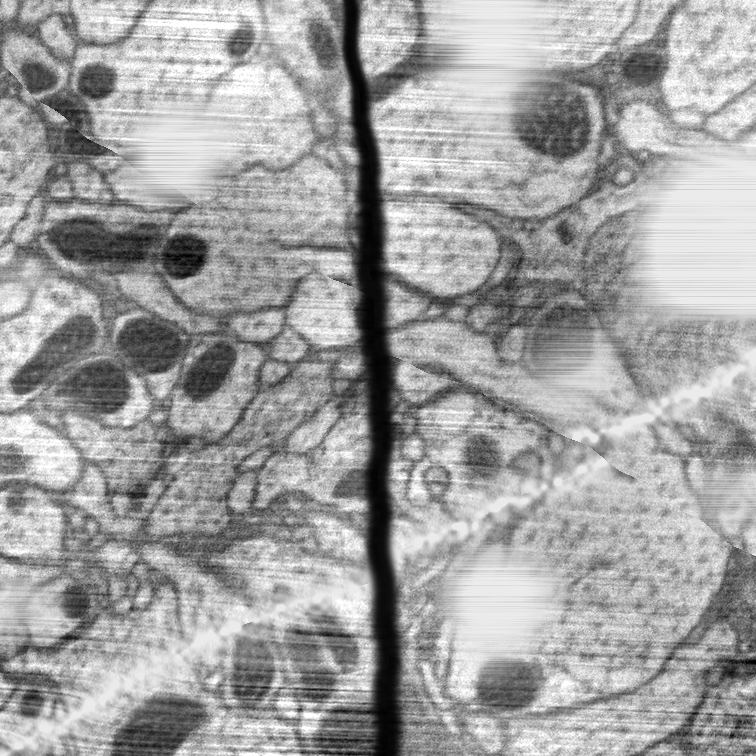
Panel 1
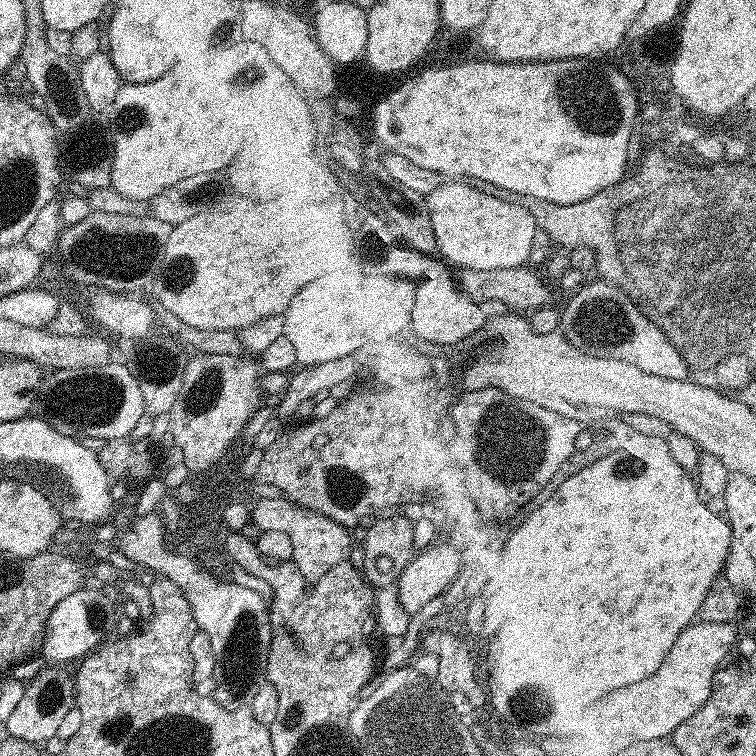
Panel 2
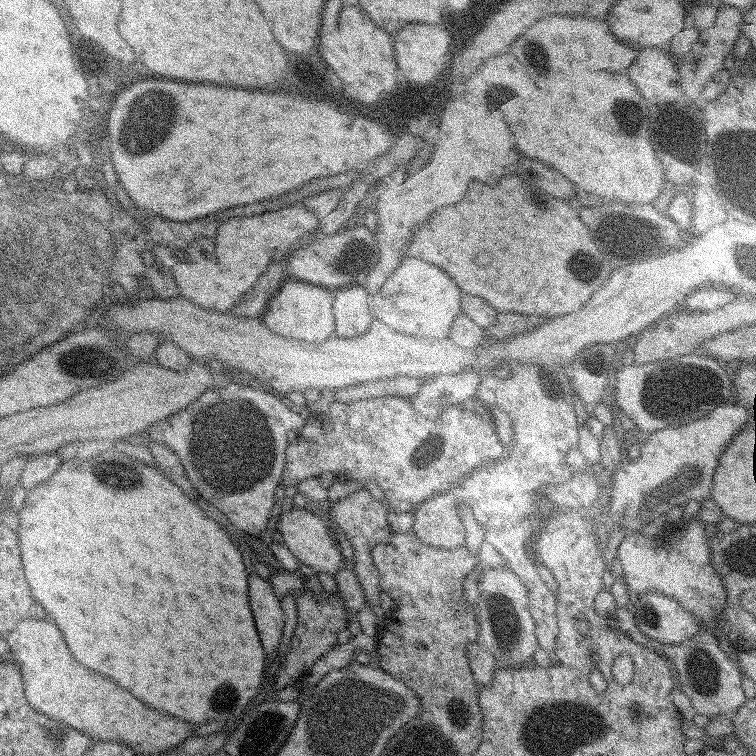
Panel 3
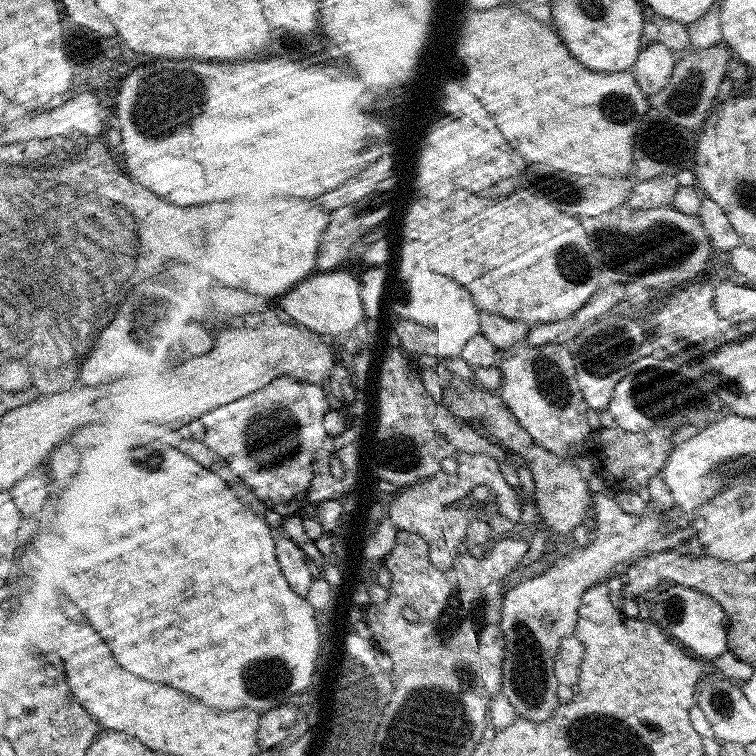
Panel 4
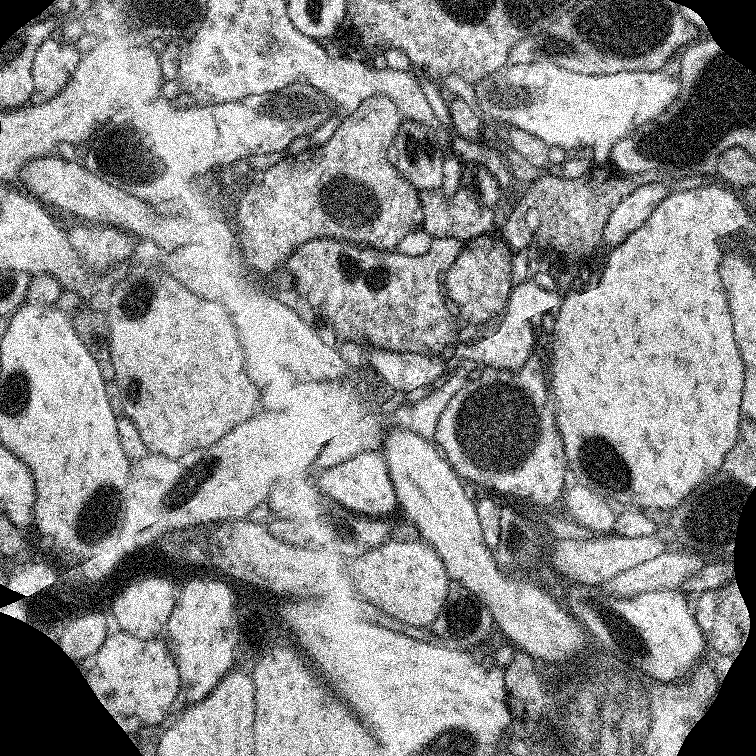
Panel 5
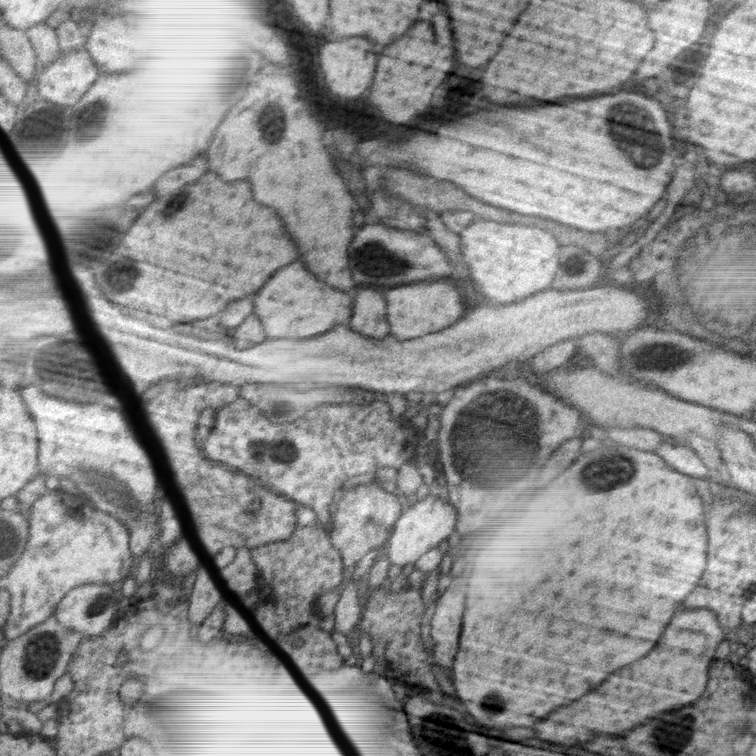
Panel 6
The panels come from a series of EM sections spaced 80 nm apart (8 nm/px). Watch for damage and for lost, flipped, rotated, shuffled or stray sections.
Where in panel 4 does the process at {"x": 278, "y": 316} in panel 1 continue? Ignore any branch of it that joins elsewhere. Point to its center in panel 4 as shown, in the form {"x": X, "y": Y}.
{"x": 505, "y": 334}

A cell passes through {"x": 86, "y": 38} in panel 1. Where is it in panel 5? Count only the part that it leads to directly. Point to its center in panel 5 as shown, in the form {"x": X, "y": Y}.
{"x": 6, "y": 481}

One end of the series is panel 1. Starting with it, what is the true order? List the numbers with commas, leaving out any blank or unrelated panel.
1, 4, 2, 3, 6, 5

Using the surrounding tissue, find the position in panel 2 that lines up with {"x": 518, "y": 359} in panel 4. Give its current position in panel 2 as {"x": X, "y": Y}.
{"x": 237, "y": 364}

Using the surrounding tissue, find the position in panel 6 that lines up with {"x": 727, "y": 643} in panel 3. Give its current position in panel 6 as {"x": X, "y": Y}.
{"x": 13, "y": 630}

